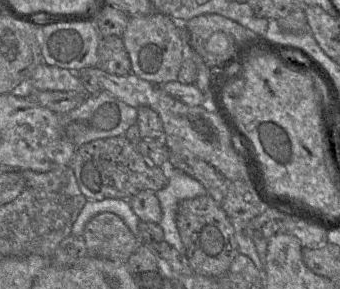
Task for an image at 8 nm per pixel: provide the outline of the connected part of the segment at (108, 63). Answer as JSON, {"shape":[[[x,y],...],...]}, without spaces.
{"shape":[[[111,35],[101,38],[98,47],[97,67],[116,75],[131,73],[131,60],[122,37]]]}

